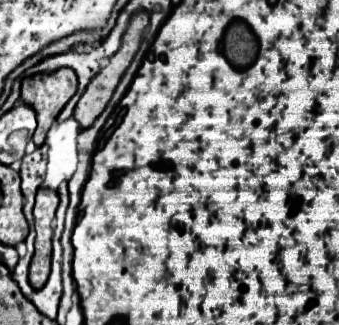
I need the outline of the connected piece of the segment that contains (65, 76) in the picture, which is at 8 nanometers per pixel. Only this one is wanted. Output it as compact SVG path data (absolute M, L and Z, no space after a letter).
M58 68L48 74L34 74L22 80L22 102L30 104L38 116L38 128L34 132L34 144L42 146L46 134L64 108L64 104L74 96L78 86L76 72L70 68Z

